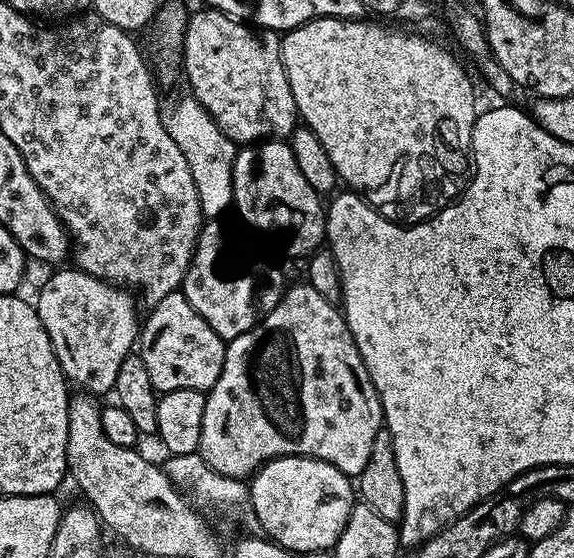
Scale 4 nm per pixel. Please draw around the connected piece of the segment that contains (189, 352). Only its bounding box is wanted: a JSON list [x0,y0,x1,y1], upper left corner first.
[136,289,227,395]

